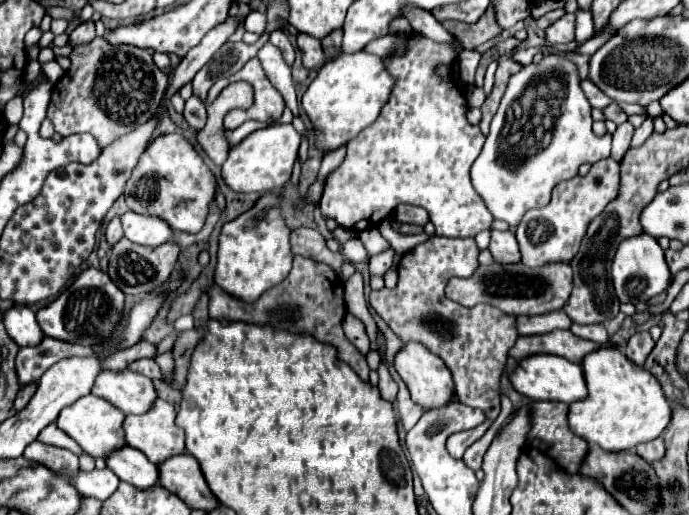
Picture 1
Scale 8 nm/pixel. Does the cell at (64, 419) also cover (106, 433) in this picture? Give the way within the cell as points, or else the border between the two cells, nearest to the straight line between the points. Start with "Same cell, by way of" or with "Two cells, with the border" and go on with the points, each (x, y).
Same cell, by way of (88, 418)

